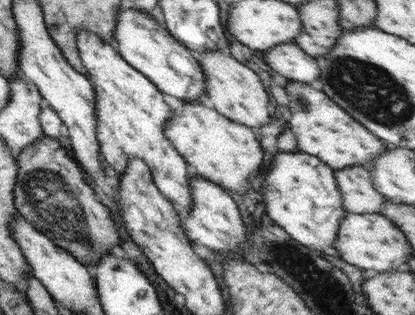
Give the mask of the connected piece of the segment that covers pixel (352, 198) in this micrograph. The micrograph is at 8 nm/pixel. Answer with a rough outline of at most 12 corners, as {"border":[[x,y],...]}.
{"border":[[369,168],[335,170],[342,205],[354,214],[380,213],[386,198]]}

